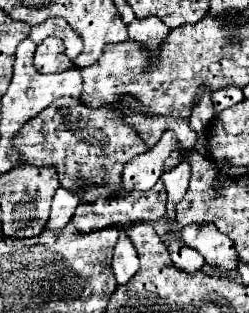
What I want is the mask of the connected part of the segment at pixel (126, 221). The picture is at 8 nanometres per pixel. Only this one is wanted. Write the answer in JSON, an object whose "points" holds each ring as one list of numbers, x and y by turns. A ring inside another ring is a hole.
{"points":[[158,181,146,193,128,193,128,195,120,195,120,197,112,197,112,199,98,199,94,205,78,205,72,225,76,229,82,229,82,233,90,233,90,231,112,227,112,225,132,225,132,223,140,223,140,221,150,223,150,221,158,221,166,215,166,213,158,213,158,209,164,209,164,207,166,207,166,189]]}

